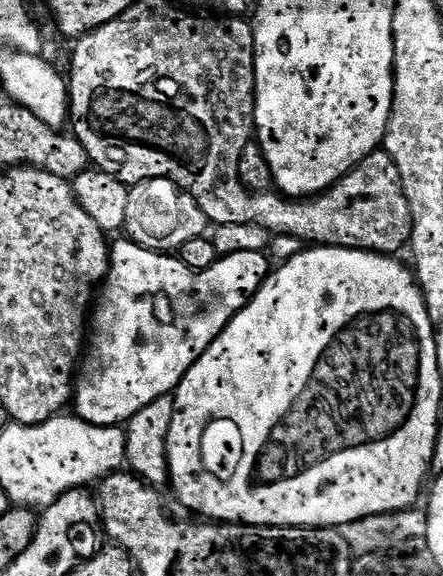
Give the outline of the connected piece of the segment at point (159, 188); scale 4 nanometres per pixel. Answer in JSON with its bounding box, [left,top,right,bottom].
[123,178,209,252]

